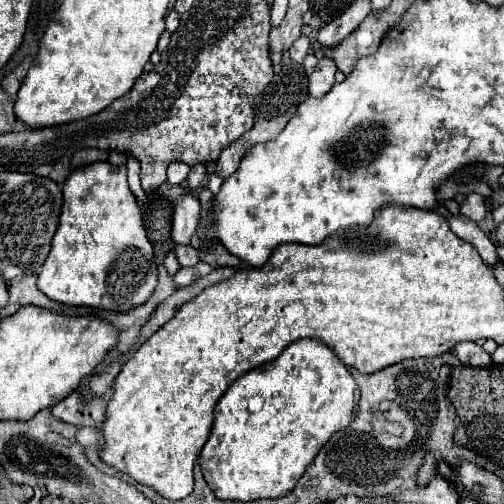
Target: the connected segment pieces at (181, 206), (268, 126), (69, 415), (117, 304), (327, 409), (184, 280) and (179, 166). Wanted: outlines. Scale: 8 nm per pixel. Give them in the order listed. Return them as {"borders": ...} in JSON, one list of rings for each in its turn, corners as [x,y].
{"borders":[[[[180,195],[172,205],[172,241],[176,245],[190,245],[194,231],[198,229],[202,219],[202,207],[198,197]]],[[[290,63],[286,67],[282,67],[282,71],[272,79],[272,83],[264,89],[262,95],[258,95],[254,99],[254,111],[256,111],[256,117],[254,117],[254,129],[244,133],[238,141],[234,141],[232,145],[228,145],[224,149],[224,153],[218,157],[218,163],[216,163],[216,175],[222,177],[222,179],[228,179],[240,165],[244,153],[256,145],[256,143],[266,143],[270,137],[276,137],[286,125],[288,121],[292,119],[292,115],[296,113],[298,105],[308,97],[308,73],[304,71],[302,65],[298,63]]],[[[80,387],[72,391],[66,399],[58,401],[52,411],[54,417],[76,427],[100,427],[106,419],[106,403],[112,395],[112,387],[102,395],[92,395],[90,387]]],[[[104,161],[86,165],[86,169],[76,169],[62,185],[62,193],[62,217],[52,239],[52,249],[38,275],[38,289],[56,303],[106,309],[116,313],[124,313],[146,303],[158,285],[158,267],[152,261],[154,249],[146,237],[142,209],[128,189],[126,167],[114,167]]],[[[298,339],[276,359],[234,381],[214,409],[214,429],[200,453],[206,483],[220,499],[284,497],[318,449],[356,417],[358,385],[350,369],[320,339]]],[[[200,261],[200,263],[194,265],[194,267],[182,267],[182,269],[174,275],[174,287],[176,287],[176,289],[188,287],[192,281],[206,277],[206,275],[212,273],[212,271],[214,271],[214,267],[212,267],[212,265],[206,265],[204,261]]],[[[178,161],[170,163],[170,167],[168,167],[168,183],[180,185],[188,177],[188,171],[190,171],[190,167],[186,163],[178,163]]]]}

